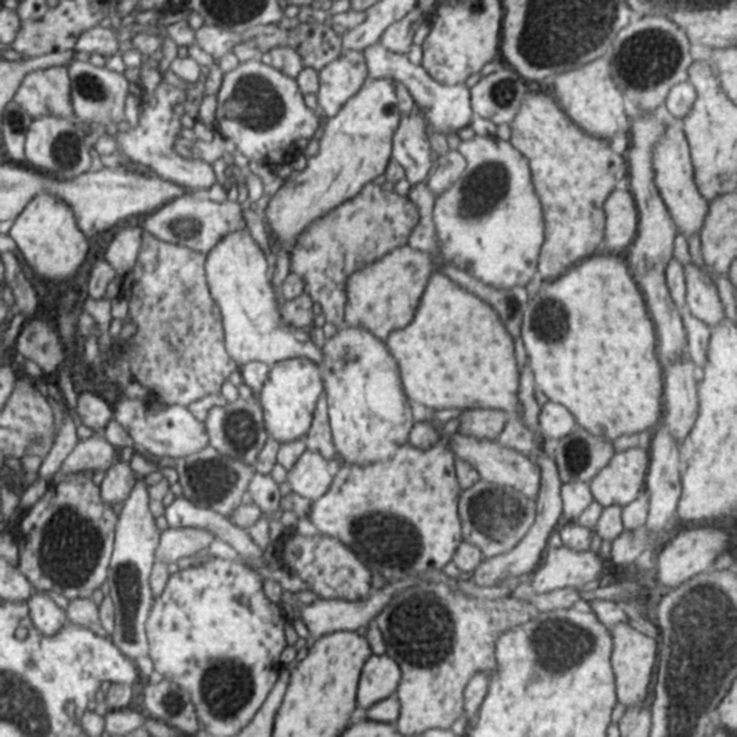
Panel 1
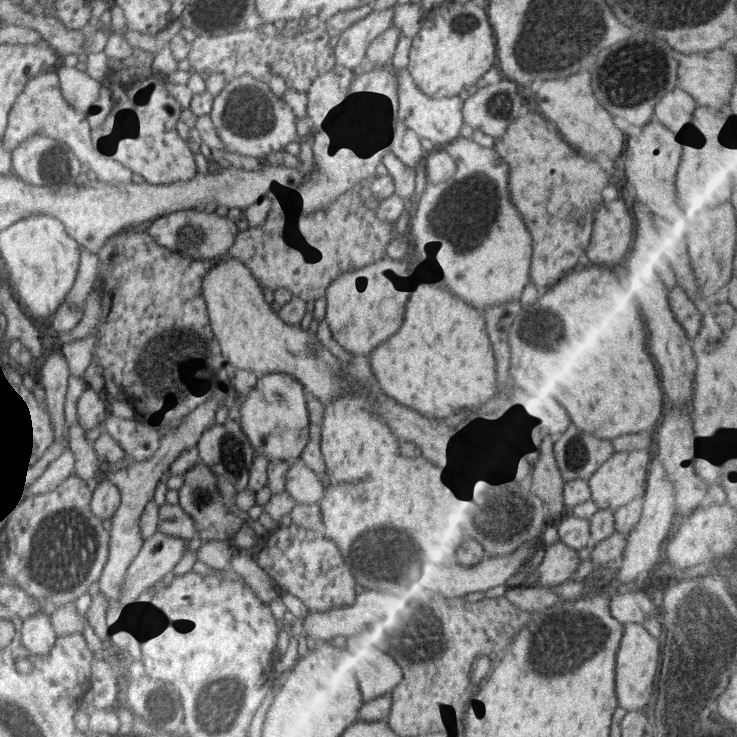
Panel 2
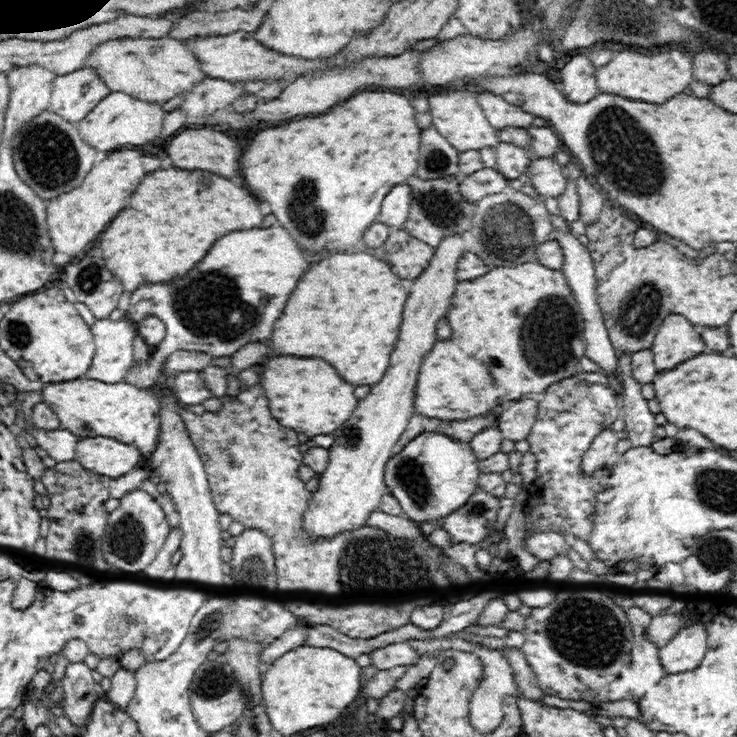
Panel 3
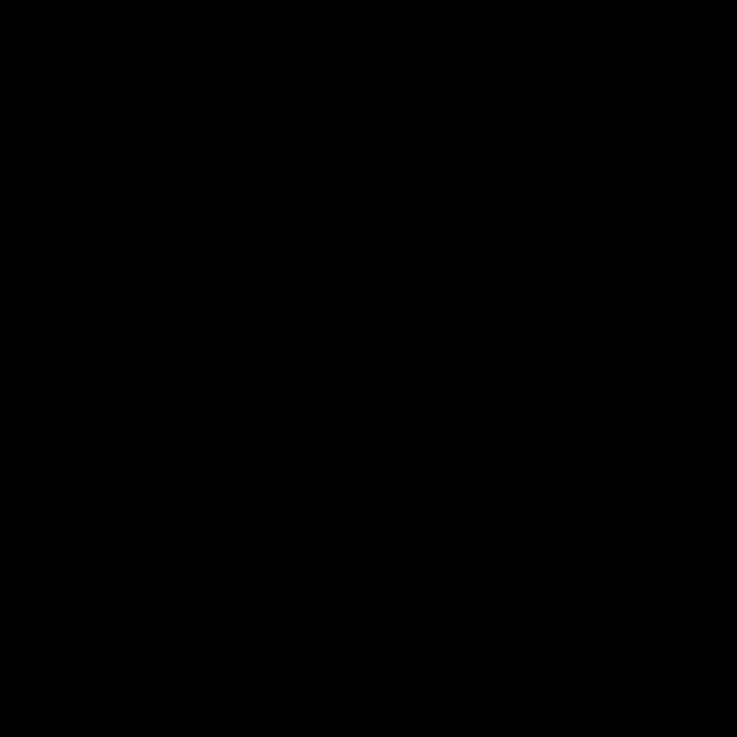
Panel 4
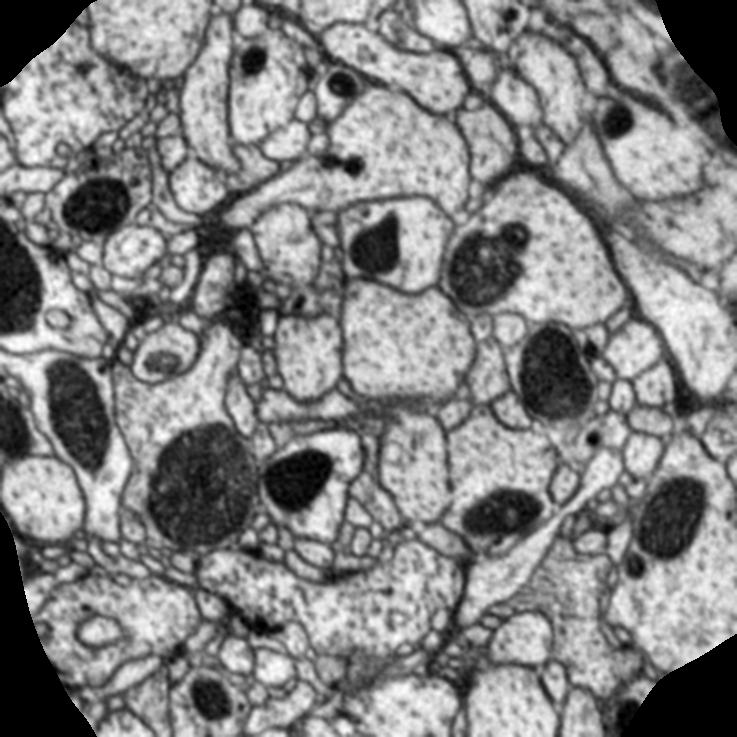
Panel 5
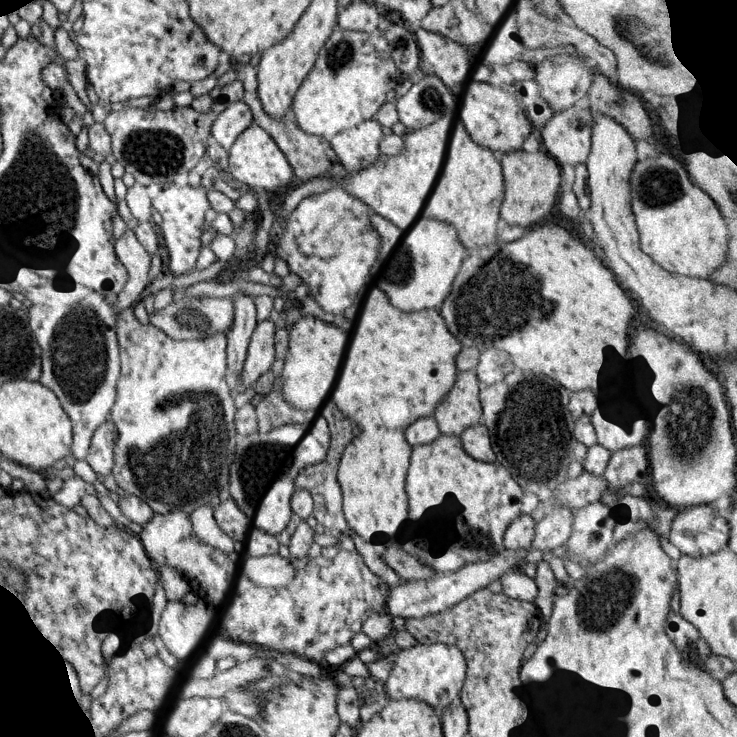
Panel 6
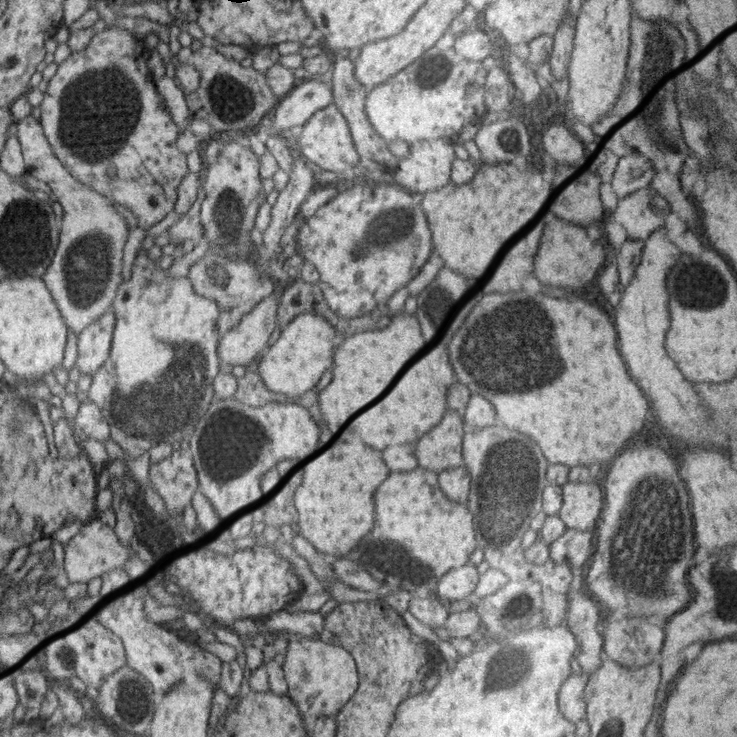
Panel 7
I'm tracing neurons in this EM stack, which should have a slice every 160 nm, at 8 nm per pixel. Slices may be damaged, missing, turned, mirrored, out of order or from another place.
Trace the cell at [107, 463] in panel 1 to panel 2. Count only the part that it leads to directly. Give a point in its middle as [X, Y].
[56, 473]

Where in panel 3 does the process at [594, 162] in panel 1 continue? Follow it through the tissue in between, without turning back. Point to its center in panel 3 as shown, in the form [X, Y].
[168, 224]

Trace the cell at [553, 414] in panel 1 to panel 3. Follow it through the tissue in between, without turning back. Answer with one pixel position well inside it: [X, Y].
[393, 213]

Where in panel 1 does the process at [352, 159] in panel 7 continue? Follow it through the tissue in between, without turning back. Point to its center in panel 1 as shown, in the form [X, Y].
[339, 83]

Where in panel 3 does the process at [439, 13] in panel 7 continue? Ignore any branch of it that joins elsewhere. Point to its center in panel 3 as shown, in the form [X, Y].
[120, 410]

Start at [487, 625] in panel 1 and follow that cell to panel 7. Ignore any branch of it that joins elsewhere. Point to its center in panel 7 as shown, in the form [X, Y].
[393, 662]

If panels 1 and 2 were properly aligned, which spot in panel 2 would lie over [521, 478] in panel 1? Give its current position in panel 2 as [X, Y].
[525, 472]

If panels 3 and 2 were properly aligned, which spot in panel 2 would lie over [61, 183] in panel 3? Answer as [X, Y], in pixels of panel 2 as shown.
[594, 93]

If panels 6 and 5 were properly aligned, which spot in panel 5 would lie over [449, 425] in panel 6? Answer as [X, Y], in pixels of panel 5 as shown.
[478, 405]

